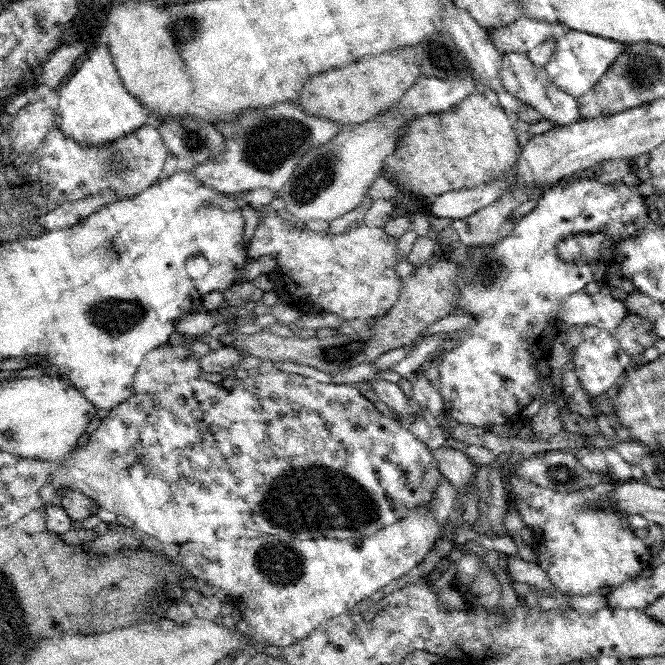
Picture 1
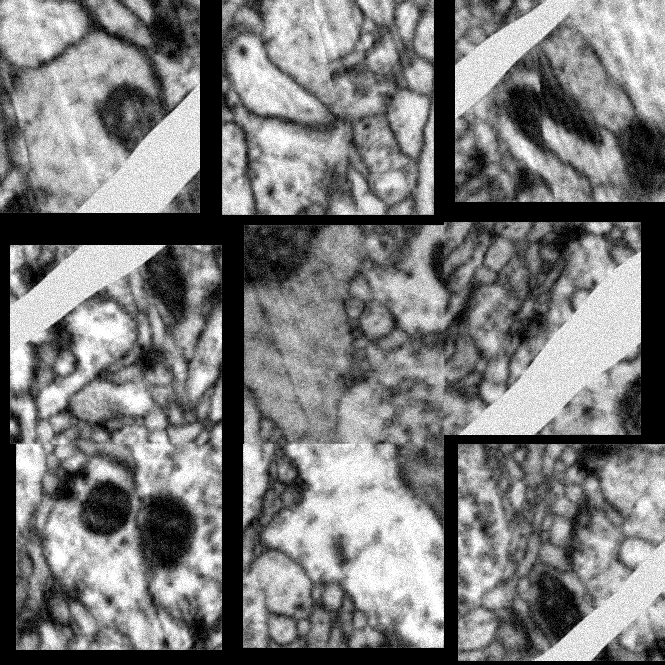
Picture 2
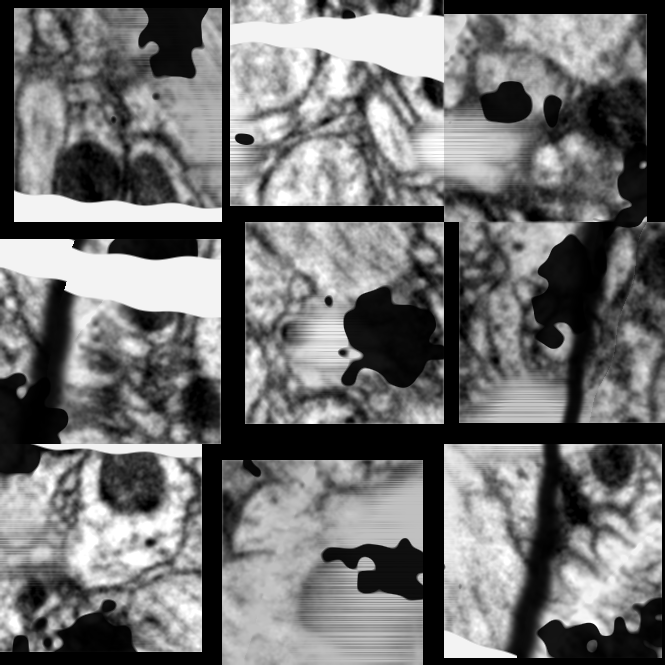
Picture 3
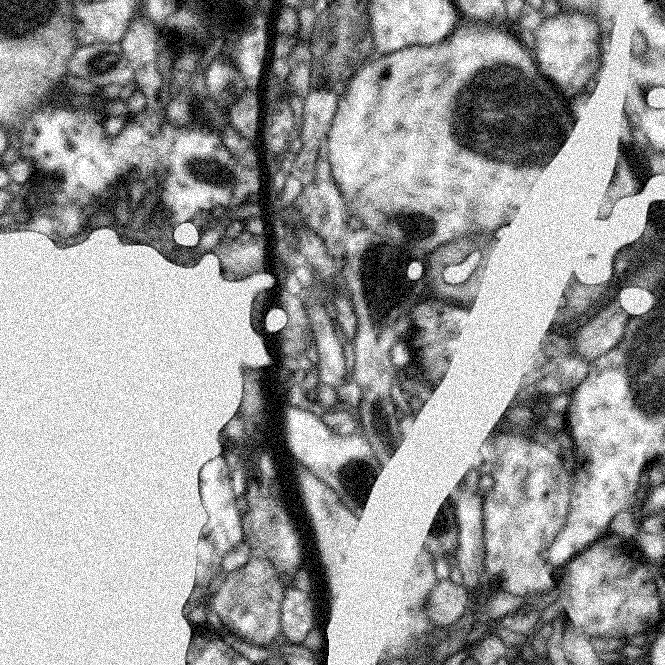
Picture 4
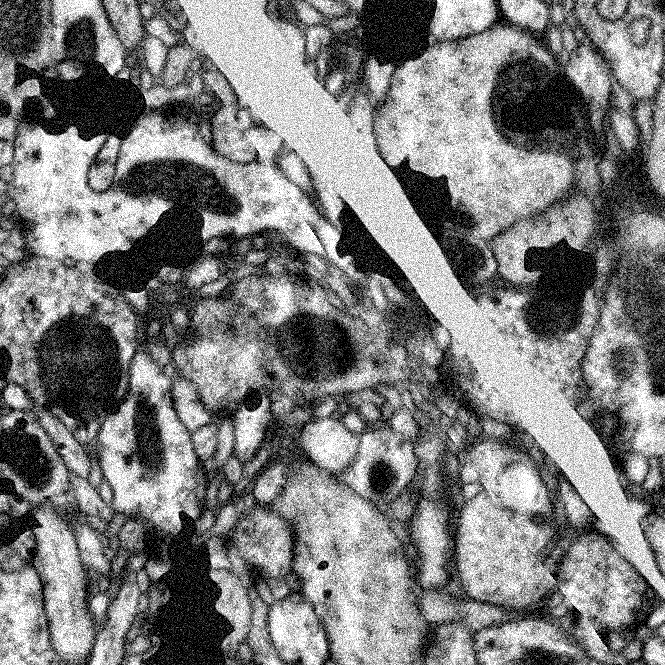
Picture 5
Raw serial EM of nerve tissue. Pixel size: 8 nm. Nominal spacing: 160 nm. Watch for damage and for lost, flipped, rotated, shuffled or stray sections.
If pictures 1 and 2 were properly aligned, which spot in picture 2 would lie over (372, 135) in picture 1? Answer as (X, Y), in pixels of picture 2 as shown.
(550, 104)

